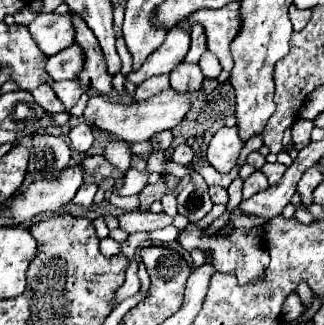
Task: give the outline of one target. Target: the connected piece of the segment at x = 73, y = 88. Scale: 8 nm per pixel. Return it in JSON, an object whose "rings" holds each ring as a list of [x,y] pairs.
{"rings":[[[67,80],[67,82],[55,82],[53,84],[53,90],[55,90],[55,94],[57,94],[57,98],[65,104],[65,108],[67,108],[67,112],[77,104],[77,100],[79,100],[79,96],[83,94],[83,90],[81,90],[81,86],[79,86],[79,82],[77,80]]]}

